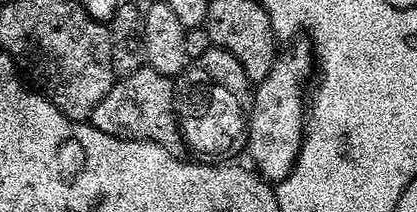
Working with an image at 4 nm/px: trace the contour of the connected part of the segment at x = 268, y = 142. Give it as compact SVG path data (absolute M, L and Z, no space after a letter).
M292 41L276 56L270 73L255 84L252 113L248 120L247 154L252 154L251 166L263 178L279 181L289 175L304 143L306 126L306 87L304 82L314 71L314 55L309 44Z

